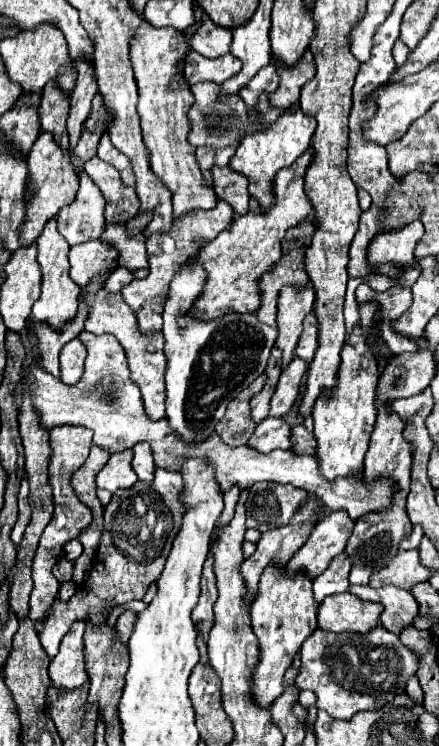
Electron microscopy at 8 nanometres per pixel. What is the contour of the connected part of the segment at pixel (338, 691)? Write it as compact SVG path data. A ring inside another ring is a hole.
M377 625L371 633L331 633L317 629L313 635L303 643L301 651L301 671L297 675L297 687L309 689L317 695L317 709L325 709L335 719L351 719L359 711L377 711L393 701L395 695L405 693L407 681L415 677L419 669L419 655L405 647L399 635L387 631L385 627Z

